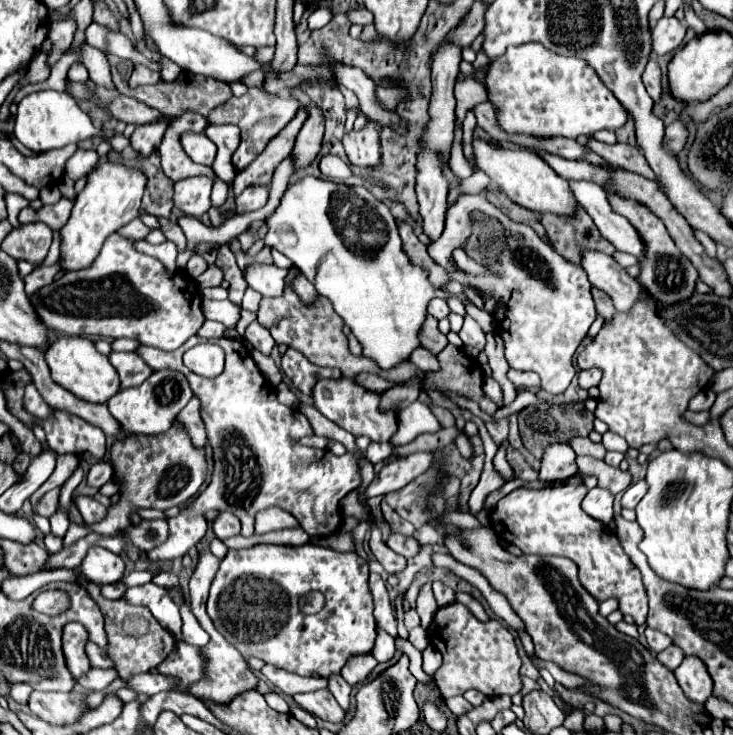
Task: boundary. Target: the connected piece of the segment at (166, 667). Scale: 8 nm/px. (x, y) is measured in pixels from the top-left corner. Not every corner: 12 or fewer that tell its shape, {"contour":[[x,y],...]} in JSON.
{"contour":[[177,642],[159,664],[179,692],[203,676],[201,648]]}

